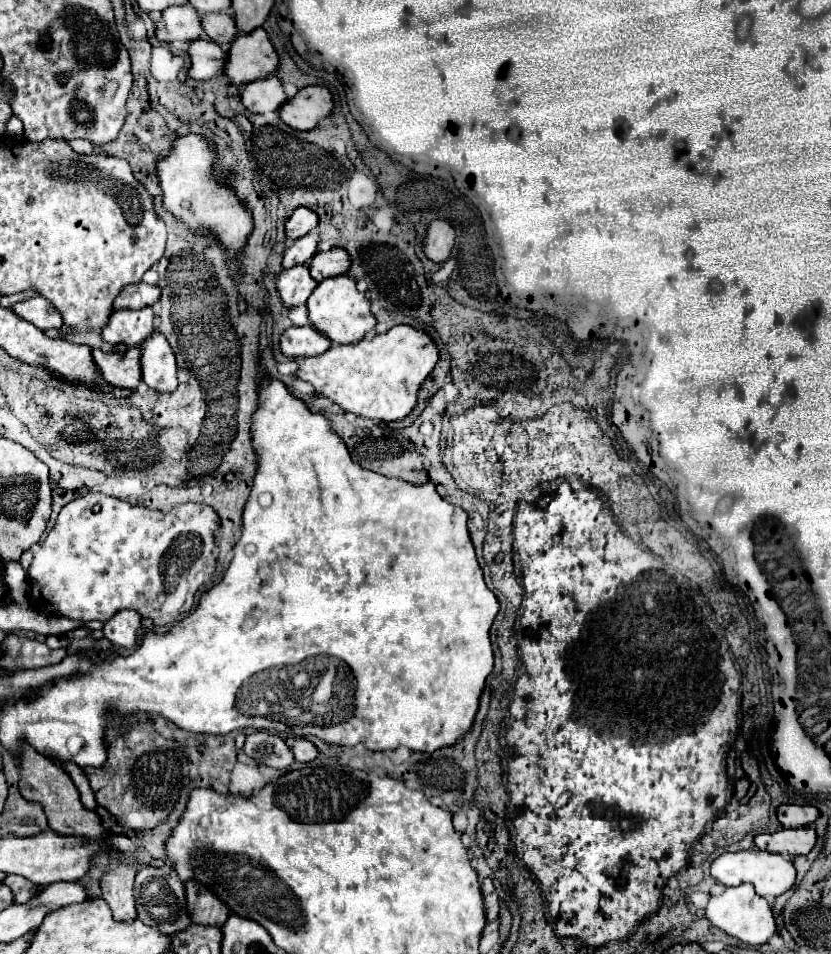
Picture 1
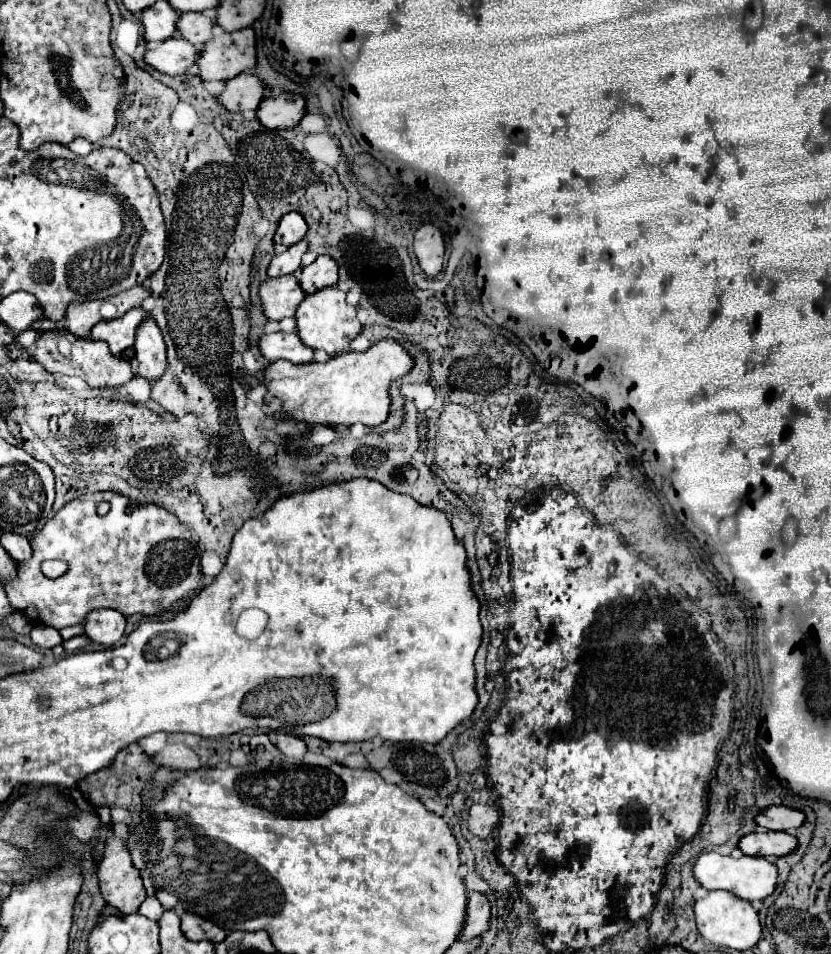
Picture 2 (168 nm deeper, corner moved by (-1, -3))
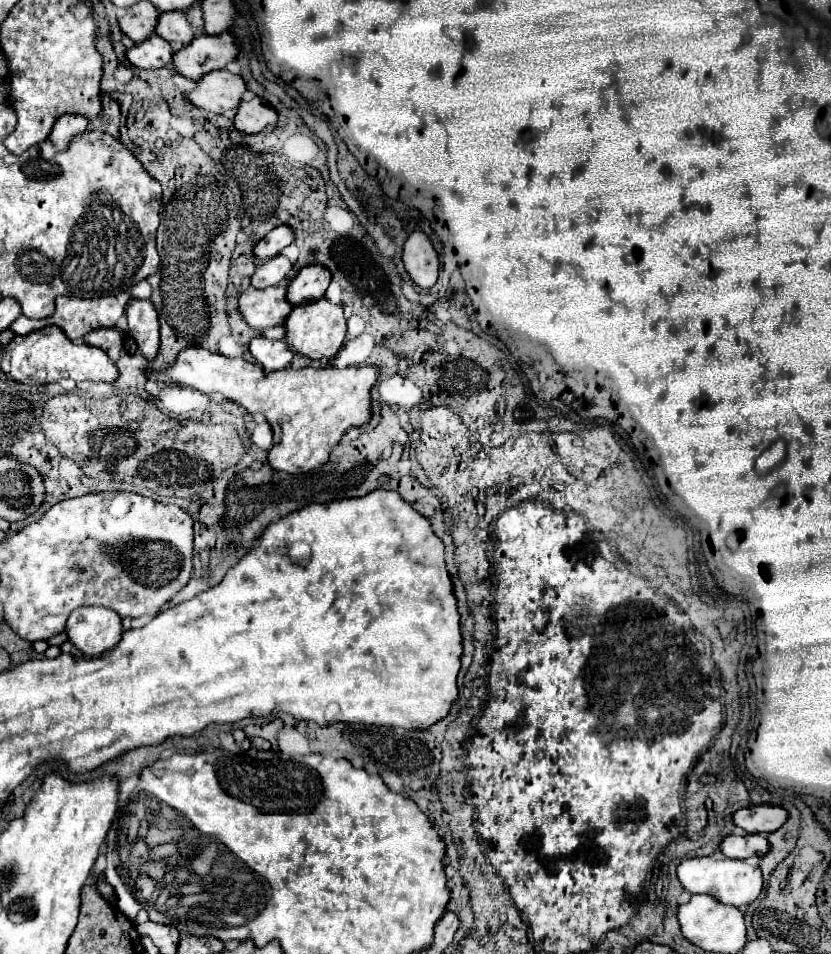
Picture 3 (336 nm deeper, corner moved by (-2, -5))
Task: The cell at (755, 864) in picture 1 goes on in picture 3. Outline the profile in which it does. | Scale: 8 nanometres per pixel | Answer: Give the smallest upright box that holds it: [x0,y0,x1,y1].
[677,857,763,907]

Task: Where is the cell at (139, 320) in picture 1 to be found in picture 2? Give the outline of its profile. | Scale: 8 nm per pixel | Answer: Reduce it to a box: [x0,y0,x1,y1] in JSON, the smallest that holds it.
[90,309,148,355]

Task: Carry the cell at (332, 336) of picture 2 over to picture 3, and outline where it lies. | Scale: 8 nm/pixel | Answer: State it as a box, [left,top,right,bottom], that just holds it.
[283,299,347,359]

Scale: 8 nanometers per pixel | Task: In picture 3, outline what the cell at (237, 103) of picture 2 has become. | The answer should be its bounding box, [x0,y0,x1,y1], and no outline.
[185,69,247,113]

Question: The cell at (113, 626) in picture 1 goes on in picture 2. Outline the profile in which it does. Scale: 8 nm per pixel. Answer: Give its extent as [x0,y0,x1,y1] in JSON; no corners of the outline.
[86,609,126,645]

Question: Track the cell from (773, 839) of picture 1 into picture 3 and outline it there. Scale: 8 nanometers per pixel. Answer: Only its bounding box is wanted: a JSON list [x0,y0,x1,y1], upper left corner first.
[719,835,769,859]

